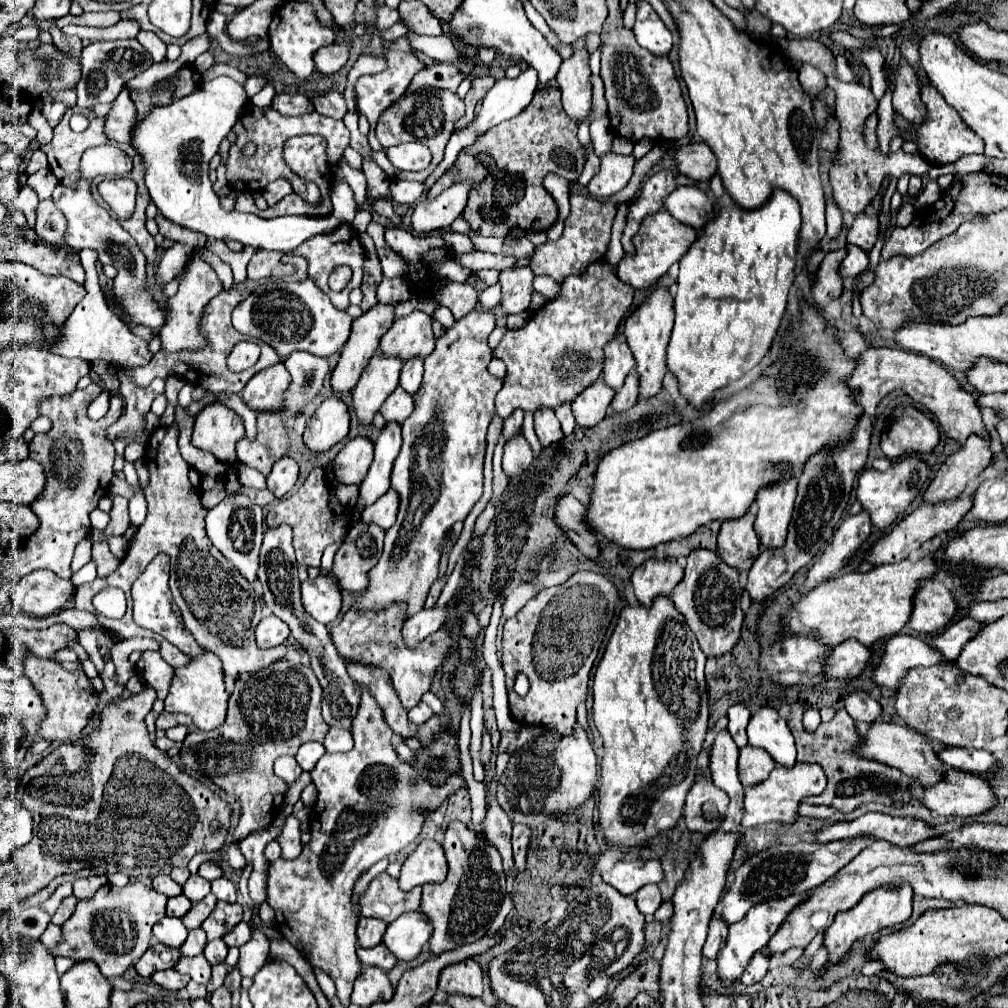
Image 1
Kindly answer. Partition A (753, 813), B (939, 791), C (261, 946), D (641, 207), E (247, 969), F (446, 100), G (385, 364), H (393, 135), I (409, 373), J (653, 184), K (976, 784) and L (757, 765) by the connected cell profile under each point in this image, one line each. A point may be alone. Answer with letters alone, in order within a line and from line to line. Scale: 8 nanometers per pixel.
A
B K
C E
D J
F H
G
I
L

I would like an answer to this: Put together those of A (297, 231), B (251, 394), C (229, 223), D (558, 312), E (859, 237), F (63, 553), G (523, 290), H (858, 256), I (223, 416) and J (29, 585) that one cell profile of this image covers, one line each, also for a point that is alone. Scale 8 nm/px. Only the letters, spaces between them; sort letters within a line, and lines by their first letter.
A C
B
D
E
F
G
H
I
J

